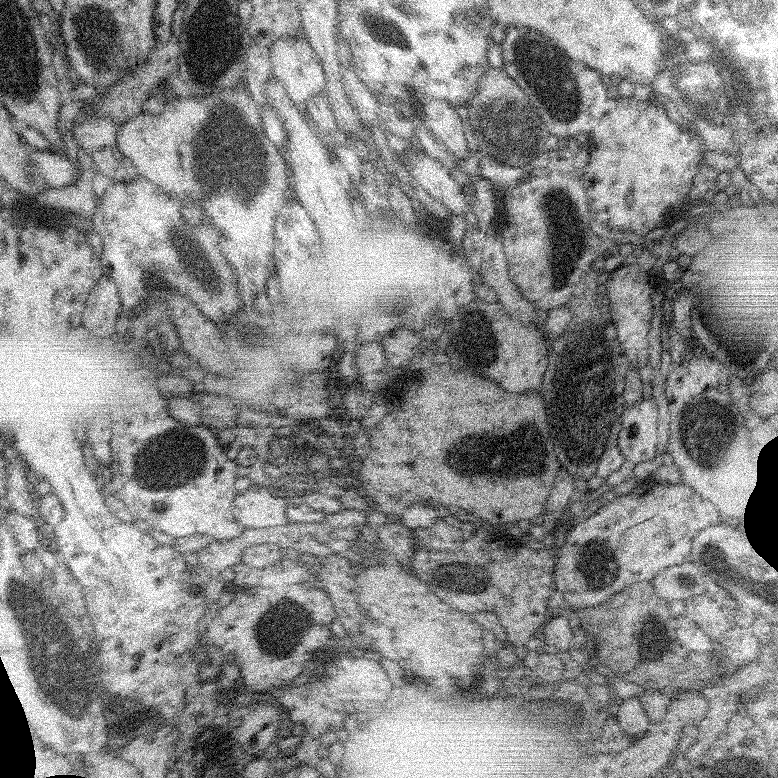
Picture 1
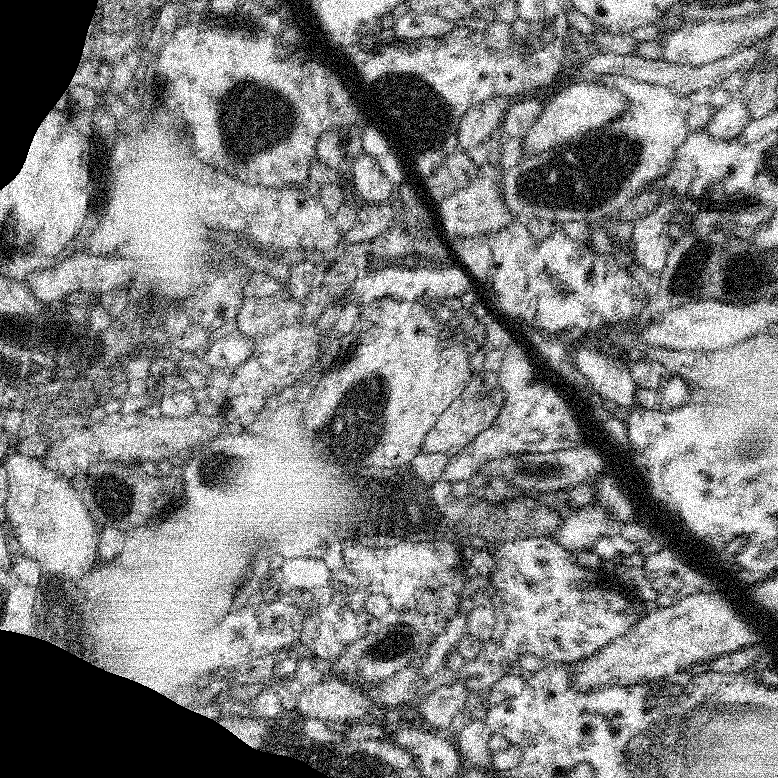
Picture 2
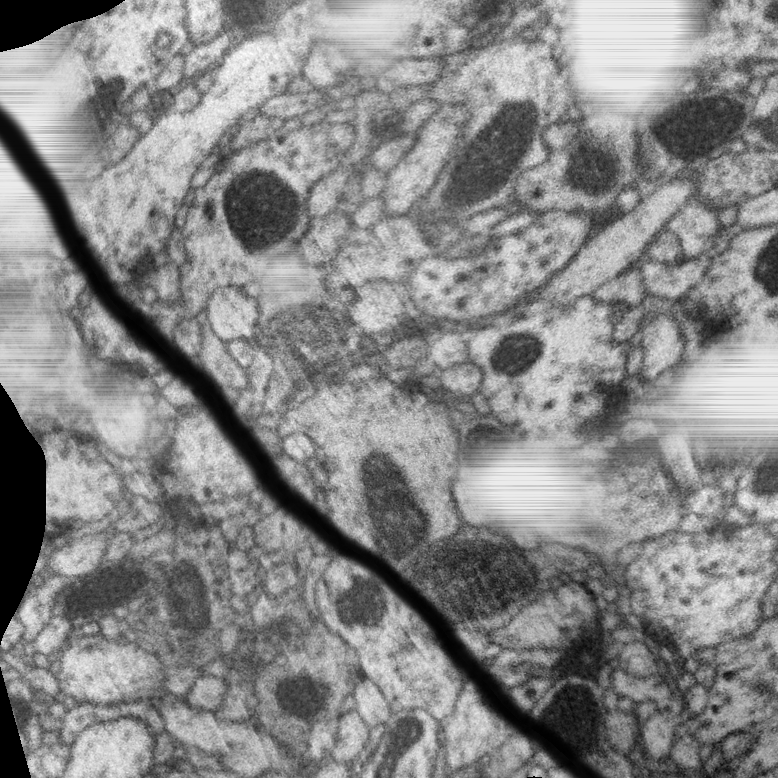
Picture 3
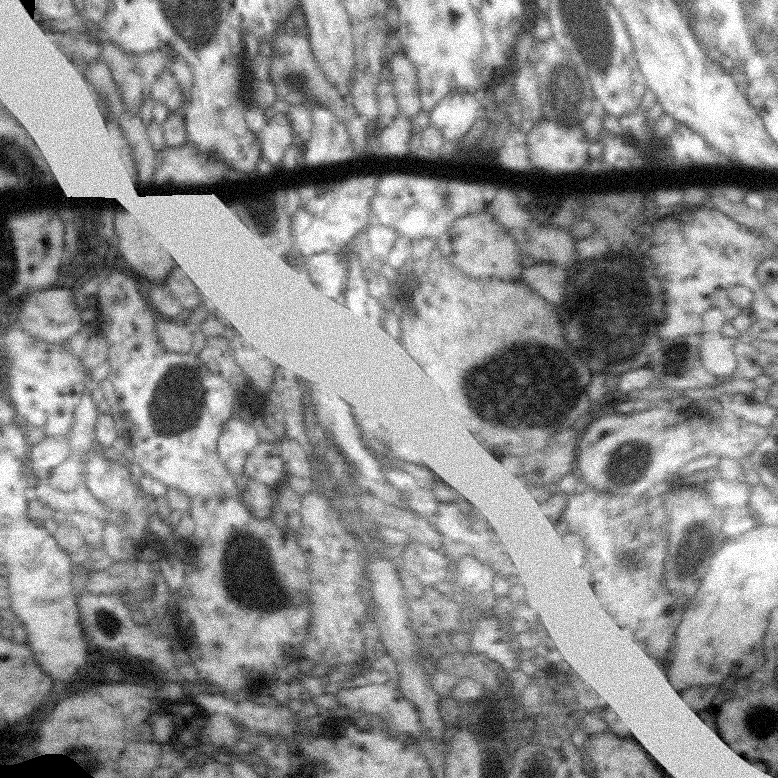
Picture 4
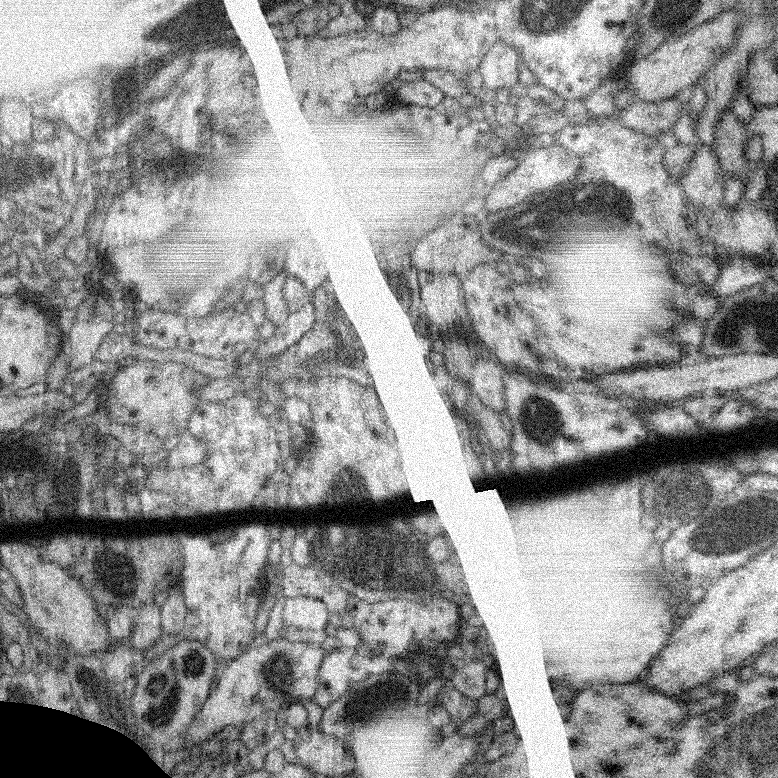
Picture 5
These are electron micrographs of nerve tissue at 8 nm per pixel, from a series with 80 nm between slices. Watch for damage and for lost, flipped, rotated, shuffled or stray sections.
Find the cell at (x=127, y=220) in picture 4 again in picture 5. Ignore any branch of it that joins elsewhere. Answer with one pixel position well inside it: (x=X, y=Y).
(x=537, y=171)

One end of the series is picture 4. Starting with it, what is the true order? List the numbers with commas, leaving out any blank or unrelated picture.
4, 2, 5, 3, 1

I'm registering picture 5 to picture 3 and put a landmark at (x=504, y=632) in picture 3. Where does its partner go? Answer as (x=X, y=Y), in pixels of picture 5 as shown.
(x=366, y=609)

